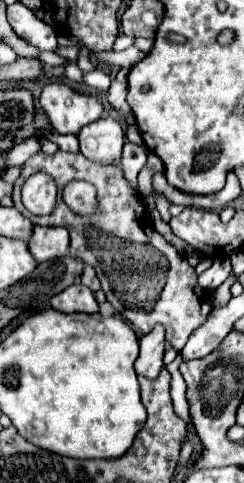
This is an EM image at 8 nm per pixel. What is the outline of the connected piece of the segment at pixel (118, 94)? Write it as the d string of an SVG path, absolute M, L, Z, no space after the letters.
M116 79L111 82L108 90L107 99L122 117L132 114L131 108L126 101L127 84L119 82Z

